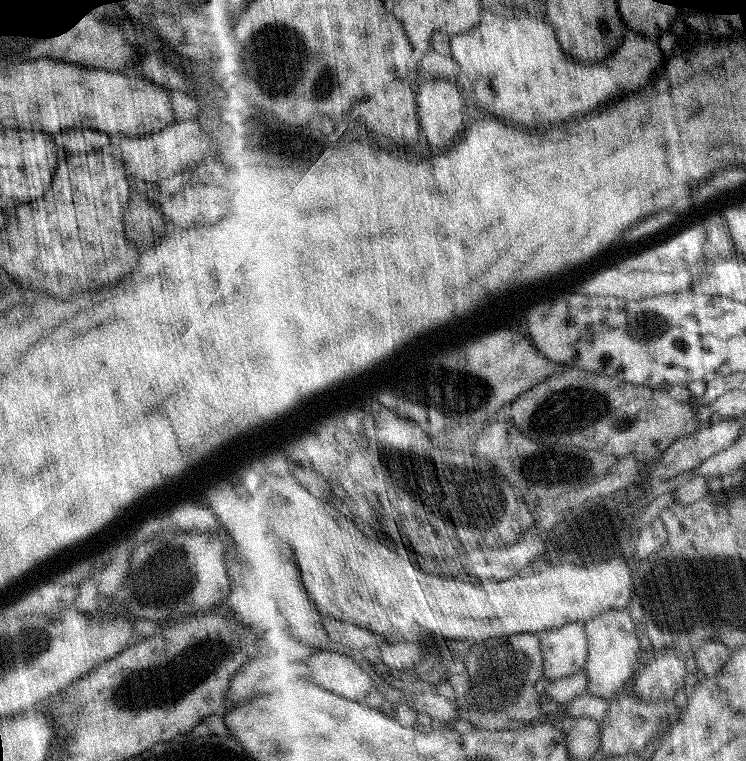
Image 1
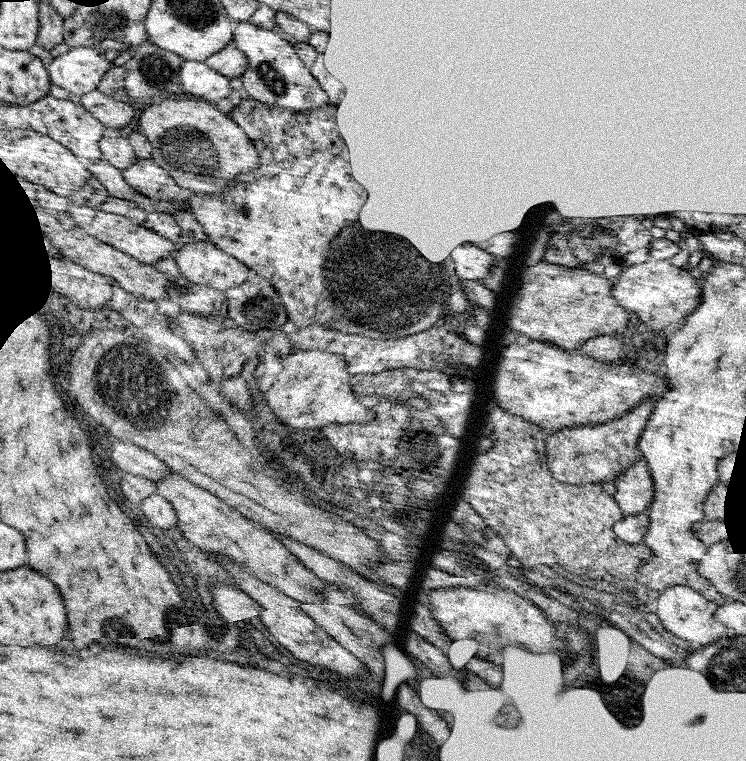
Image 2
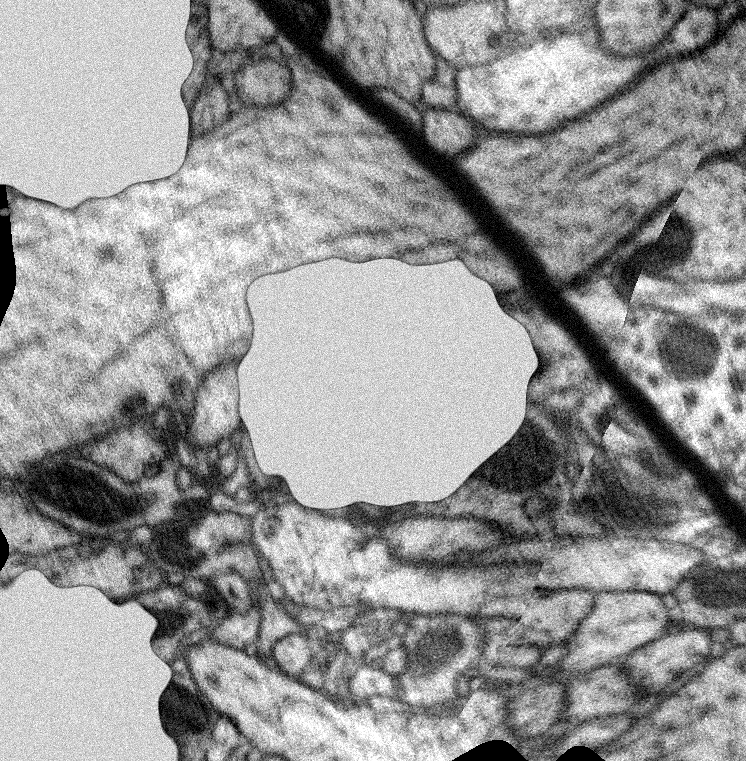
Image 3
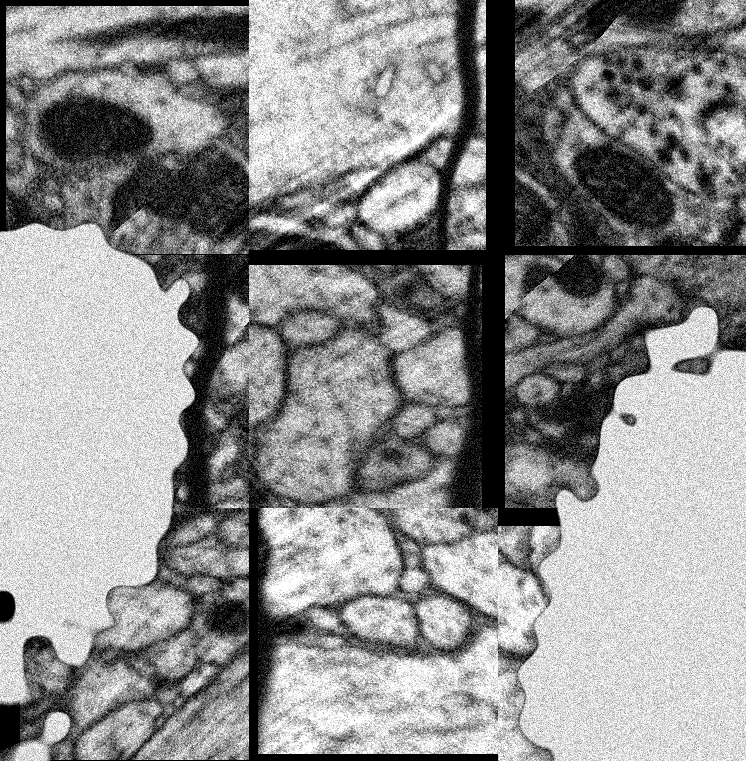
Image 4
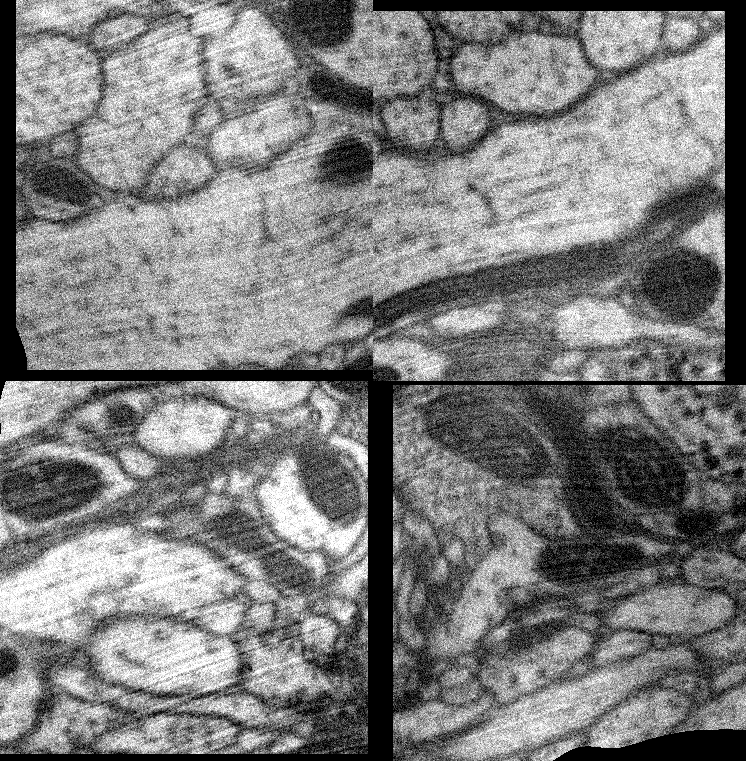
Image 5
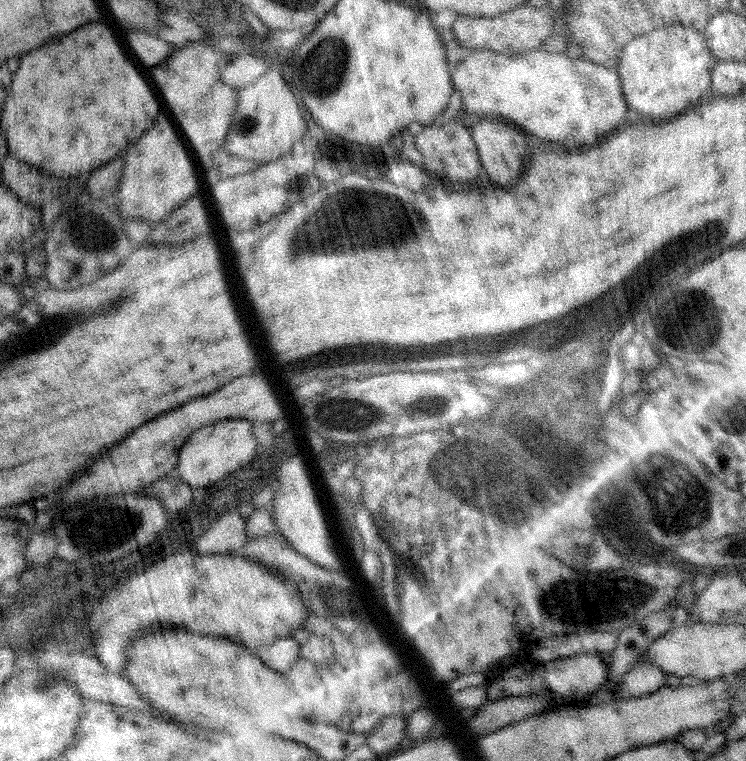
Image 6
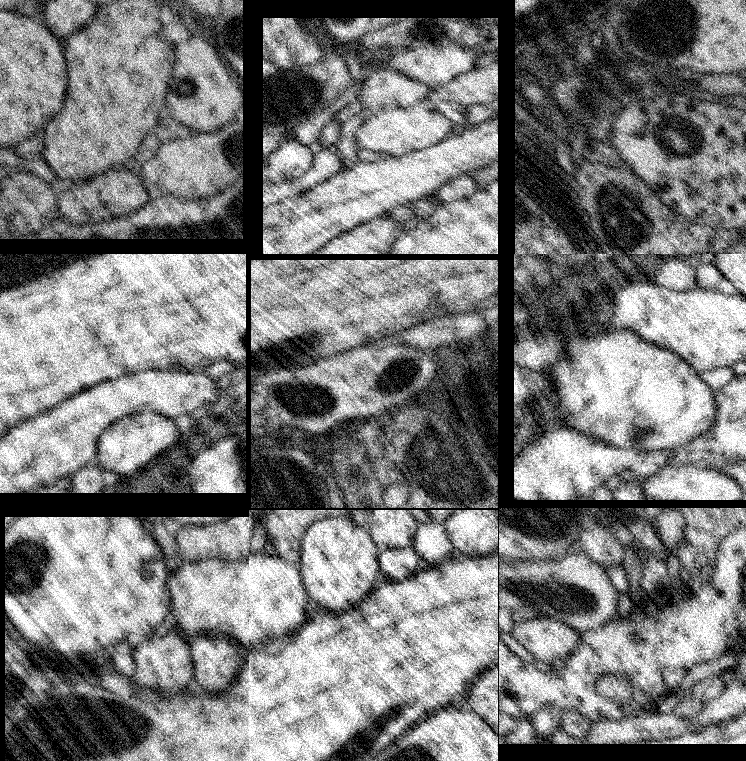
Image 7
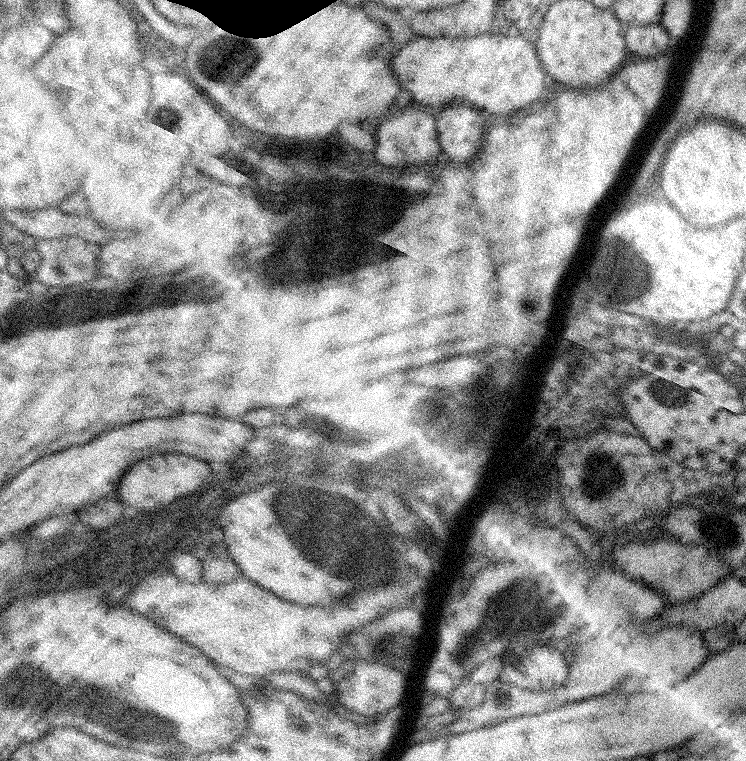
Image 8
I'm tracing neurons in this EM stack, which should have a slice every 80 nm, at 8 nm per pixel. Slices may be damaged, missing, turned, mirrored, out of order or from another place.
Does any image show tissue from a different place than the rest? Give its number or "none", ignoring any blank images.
2

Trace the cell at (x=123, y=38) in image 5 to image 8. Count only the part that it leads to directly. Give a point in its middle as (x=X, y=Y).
(x=26, y=44)

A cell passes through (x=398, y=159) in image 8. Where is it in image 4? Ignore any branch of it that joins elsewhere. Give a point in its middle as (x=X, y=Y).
(x=383, y=620)

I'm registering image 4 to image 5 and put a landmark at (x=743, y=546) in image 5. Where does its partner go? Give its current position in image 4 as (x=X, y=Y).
(x=215, y=537)

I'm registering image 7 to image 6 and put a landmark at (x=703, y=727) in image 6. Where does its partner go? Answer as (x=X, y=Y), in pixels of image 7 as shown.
(x=402, y=196)

